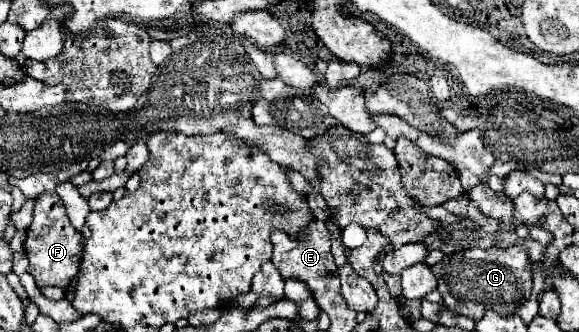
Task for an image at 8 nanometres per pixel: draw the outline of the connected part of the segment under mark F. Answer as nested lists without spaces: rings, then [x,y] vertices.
[[[41,194],[35,200],[35,212],[33,212],[33,222],[27,232],[27,242],[25,242],[25,252],[29,258],[29,274],[35,278],[37,286],[59,286],[67,288],[71,280],[79,272],[81,264],[81,250],[83,250],[83,236],[77,232],[67,214],[61,198],[57,194]]]

